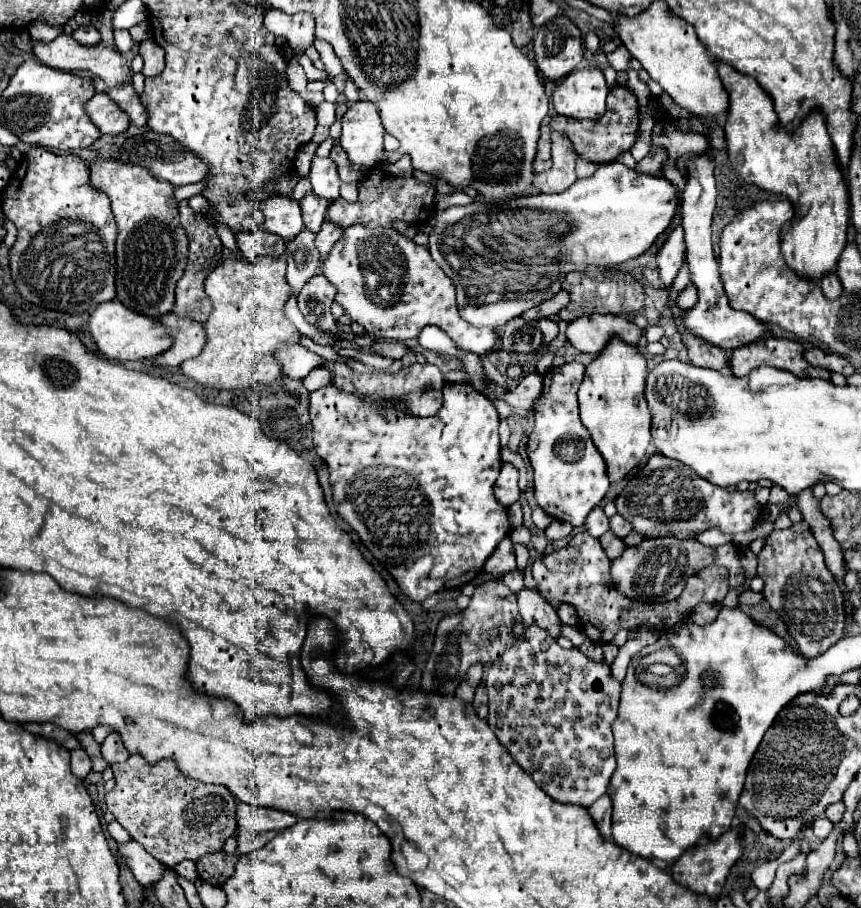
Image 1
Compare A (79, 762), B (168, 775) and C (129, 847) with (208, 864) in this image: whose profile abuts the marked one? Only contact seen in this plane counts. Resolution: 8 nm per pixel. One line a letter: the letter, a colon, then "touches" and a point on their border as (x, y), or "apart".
A: apart
B: touches (208, 853)
C: apart

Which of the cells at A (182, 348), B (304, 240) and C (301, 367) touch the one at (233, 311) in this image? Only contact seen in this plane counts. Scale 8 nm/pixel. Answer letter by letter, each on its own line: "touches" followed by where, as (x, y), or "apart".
A: touches (200, 350)
B: touches (285, 274)
C: touches (274, 356)

